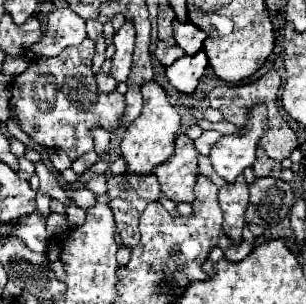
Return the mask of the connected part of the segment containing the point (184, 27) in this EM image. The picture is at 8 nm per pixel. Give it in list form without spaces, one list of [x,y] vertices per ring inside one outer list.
[[[173,20],[173,34],[175,34],[175,40],[177,44],[183,48],[185,54],[193,56],[197,54],[201,48],[203,48],[203,40],[207,38],[205,32],[195,26],[193,22],[185,22],[181,24],[179,20]]]

